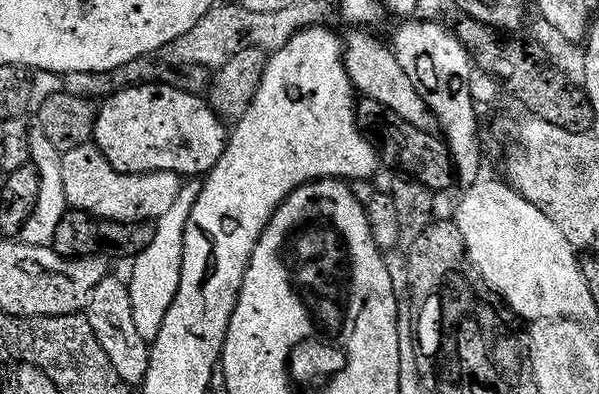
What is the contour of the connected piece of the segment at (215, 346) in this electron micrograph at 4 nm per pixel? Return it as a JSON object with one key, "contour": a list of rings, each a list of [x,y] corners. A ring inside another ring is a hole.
{"contour":[[[310,26],[304,28],[303,31],[297,31],[295,35],[289,39],[288,43],[285,44],[284,47],[277,47],[275,50],[271,52],[270,58],[267,60],[267,67],[264,71],[263,77],[261,77],[261,85],[259,89],[257,89],[257,93],[255,97],[253,97],[252,104],[249,107],[249,111],[245,113],[243,117],[238,120],[235,124],[234,130],[231,132],[230,138],[228,140],[228,148],[224,151],[224,156],[222,157],[222,161],[218,161],[218,165],[214,170],[208,172],[206,178],[203,180],[204,188],[200,191],[200,196],[196,199],[196,204],[192,207],[192,212],[187,212],[188,224],[185,229],[185,255],[184,260],[182,261],[182,269],[181,269],[181,285],[178,287],[177,297],[180,299],[180,307],[184,307],[184,311],[194,311],[194,317],[196,319],[202,319],[202,329],[200,331],[204,331],[204,337],[208,339],[208,341],[202,341],[202,343],[208,343],[208,347],[204,347],[202,351],[204,353],[222,353],[224,350],[224,338],[228,336],[228,326],[230,325],[230,321],[232,320],[232,314],[234,313],[234,309],[236,308],[236,302],[238,301],[238,297],[240,296],[240,290],[242,289],[242,285],[244,284],[244,278],[246,277],[246,273],[248,272],[248,266],[250,265],[250,261],[252,260],[252,254],[254,253],[254,249],[258,245],[258,241],[262,237],[262,233],[266,229],[266,225],[270,220],[274,217],[274,213],[279,209],[283,203],[288,199],[289,195],[292,192],[299,189],[299,187],[303,187],[306,183],[314,183],[318,179],[338,179],[341,181],[353,181],[352,179],[366,179],[366,181],[371,180],[374,175],[376,175],[378,171],[378,156],[376,150],[373,149],[371,145],[369,145],[367,139],[364,138],[364,134],[360,131],[360,127],[356,124],[356,109],[354,106],[354,98],[352,99],[352,95],[354,96],[354,88],[352,86],[352,82],[350,81],[350,77],[346,73],[346,69],[344,68],[344,45],[341,39],[341,36],[338,34],[335,35],[332,31],[326,31],[322,35],[322,39],[316,39],[316,30],[315,26]]]}

